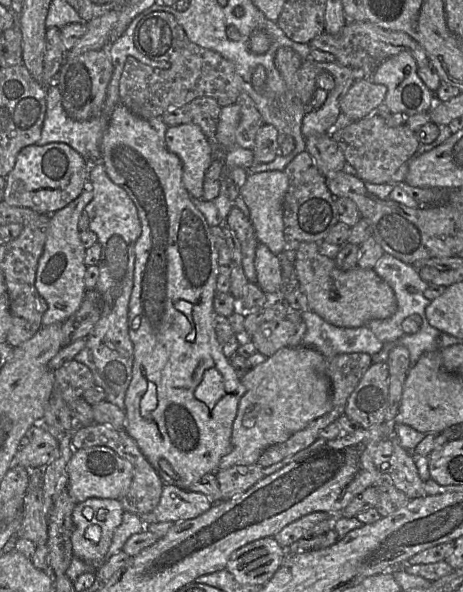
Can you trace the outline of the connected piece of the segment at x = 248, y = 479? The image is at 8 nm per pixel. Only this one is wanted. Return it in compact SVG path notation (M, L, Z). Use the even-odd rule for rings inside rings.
M257 463L234 465L228 469L218 470L215 474L223 500L242 494L265 477L263 467Z

